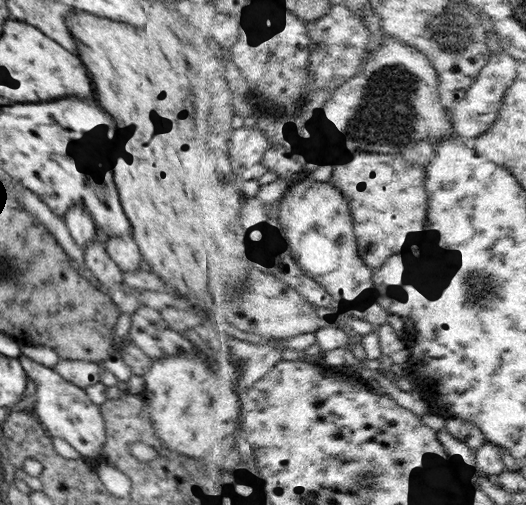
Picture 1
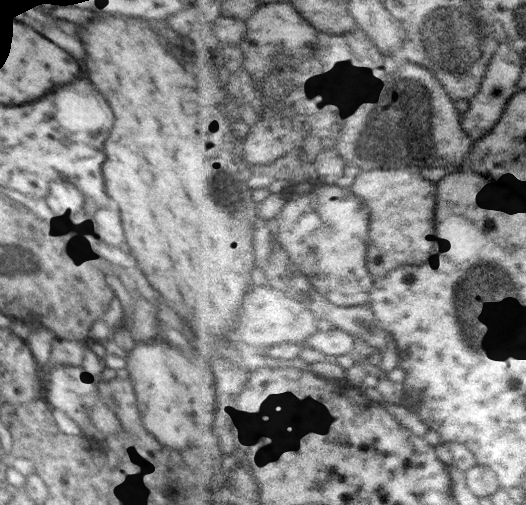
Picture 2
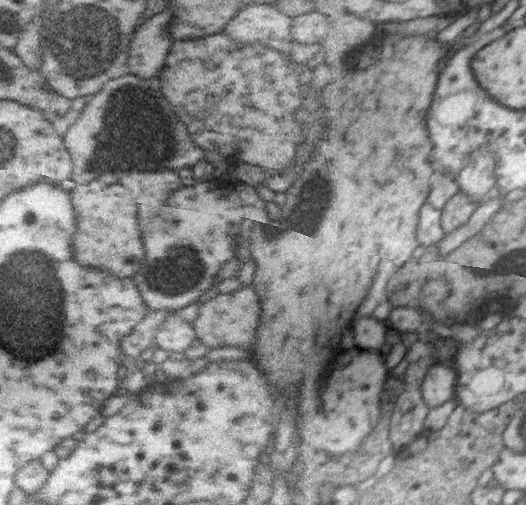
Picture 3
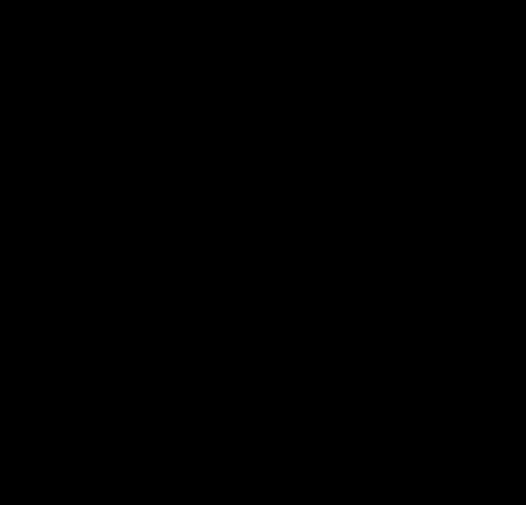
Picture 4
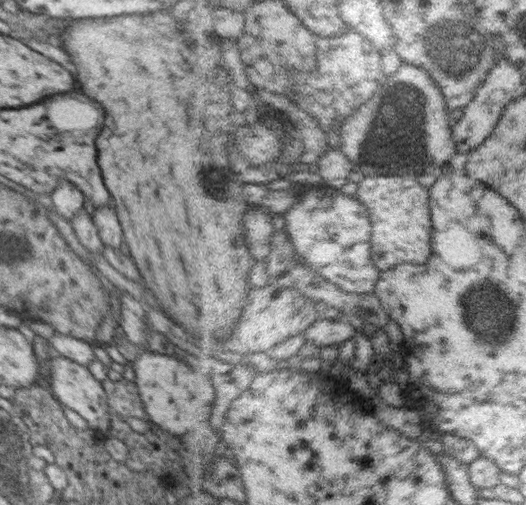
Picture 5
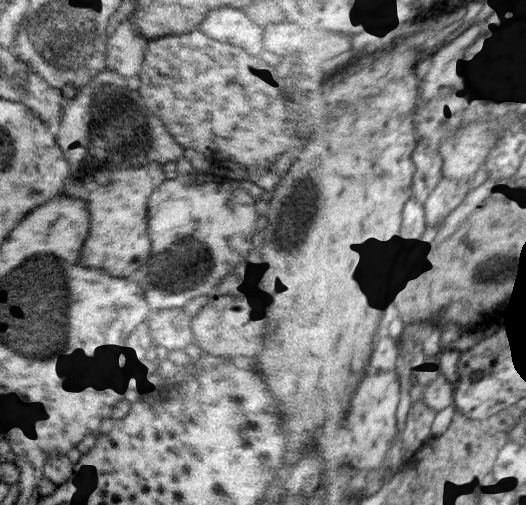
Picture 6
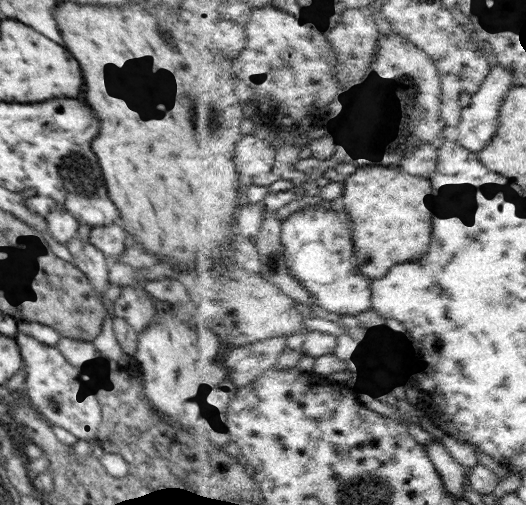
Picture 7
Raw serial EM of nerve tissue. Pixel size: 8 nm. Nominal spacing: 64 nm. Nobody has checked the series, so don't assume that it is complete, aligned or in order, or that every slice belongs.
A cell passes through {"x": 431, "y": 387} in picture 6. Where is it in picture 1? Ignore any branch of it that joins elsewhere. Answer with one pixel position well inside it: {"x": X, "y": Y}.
{"x": 63, "y": 409}

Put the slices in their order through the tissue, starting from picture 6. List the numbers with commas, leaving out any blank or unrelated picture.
6, 3, 2, 5, 1, 7

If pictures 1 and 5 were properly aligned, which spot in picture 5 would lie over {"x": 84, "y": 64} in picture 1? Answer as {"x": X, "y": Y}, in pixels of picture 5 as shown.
{"x": 68, "y": 67}

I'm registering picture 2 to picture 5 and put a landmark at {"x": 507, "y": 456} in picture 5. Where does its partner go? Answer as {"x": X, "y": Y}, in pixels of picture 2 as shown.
{"x": 506, "y": 464}

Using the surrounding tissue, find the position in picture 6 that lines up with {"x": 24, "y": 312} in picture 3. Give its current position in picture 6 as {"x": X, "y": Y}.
{"x": 29, "y": 312}

